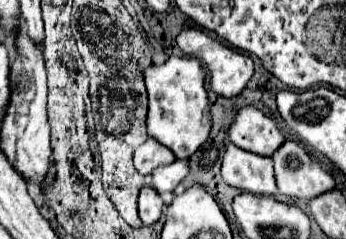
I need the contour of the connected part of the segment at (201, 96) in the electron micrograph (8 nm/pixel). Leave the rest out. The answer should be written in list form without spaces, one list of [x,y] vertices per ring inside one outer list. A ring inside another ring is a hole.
[[[170,56],[164,64],[144,70],[148,90],[148,134],[168,146],[176,158],[190,158],[208,138],[212,120],[208,114],[208,94],[204,88],[204,70],[194,58]]]

